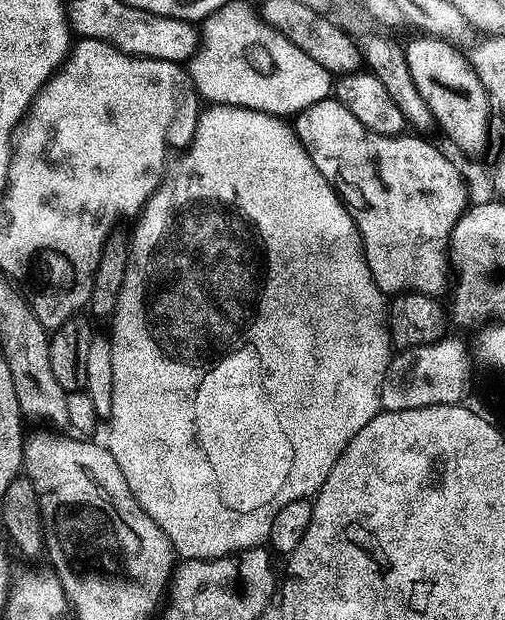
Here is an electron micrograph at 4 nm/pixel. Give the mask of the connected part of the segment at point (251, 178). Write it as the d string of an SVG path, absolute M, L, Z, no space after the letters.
M209 104L198 113L195 136L193 141L188 143L187 149L184 151L186 154L182 156L177 171L174 174L172 171L162 181L156 192L147 200L145 209L136 219L135 225L137 227L133 230L133 238L128 239L127 272L123 276L123 288L119 291L119 304L111 319L113 331L108 331L107 334L111 348L111 368L115 375L115 392L111 396L111 416L107 419L109 451L111 456L115 456L115 464L119 464L119 472L123 472L123 476L127 480L135 500L143 508L143 512L147 512L147 516L151 516L151 520L155 520L155 524L159 524L159 528L163 528L163 532L173 544L174 551L185 560L191 558L227 558L239 550L251 550L255 546L268 543L271 524L275 524L275 516L279 513L279 508L291 504L291 500L312 499L316 495L317 489L323 484L323 480L327 480L327 472L331 472L331 468L335 468L335 460L339 460L339 456L343 456L343 452L349 441L355 436L355 432L359 432L359 428L363 428L363 424L367 424L367 420L374 418L381 408L381 385L384 382L385 372L391 359L391 343L385 324L386 295L382 294L380 288L375 284L375 280L371 276L371 268L367 268L367 260L361 247L361 237L357 231L357 226L353 223L353 218L349 215L349 210L342 202L340 194L323 176L323 172L319 172L319 168L315 168L309 151L303 148L292 129L286 125L284 127L281 122L282 119L276 114L264 114L258 110L248 110L238 106Z

